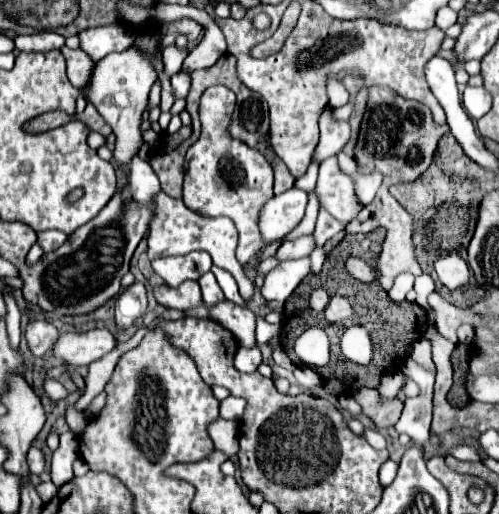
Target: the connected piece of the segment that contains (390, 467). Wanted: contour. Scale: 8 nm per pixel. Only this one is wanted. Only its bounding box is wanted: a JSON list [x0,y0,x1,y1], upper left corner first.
[379,460,397,488]

